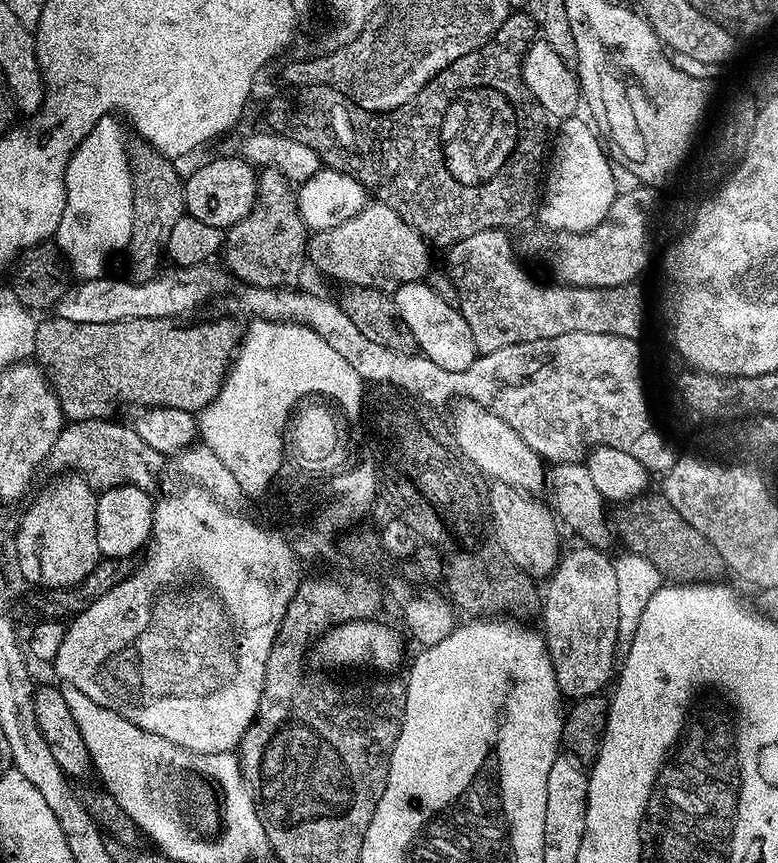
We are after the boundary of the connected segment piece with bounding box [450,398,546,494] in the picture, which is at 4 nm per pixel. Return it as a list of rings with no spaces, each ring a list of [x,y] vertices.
[[[463,398],[457,399],[451,408],[450,433],[457,446],[462,448],[463,459],[469,465],[496,480],[496,483],[517,488],[520,492],[538,494],[534,492],[545,491],[545,461],[530,446],[526,446],[526,442],[522,442],[522,438],[518,438],[518,434],[514,434],[514,430],[506,426],[506,422],[502,422],[502,418],[488,412],[480,404]]]

